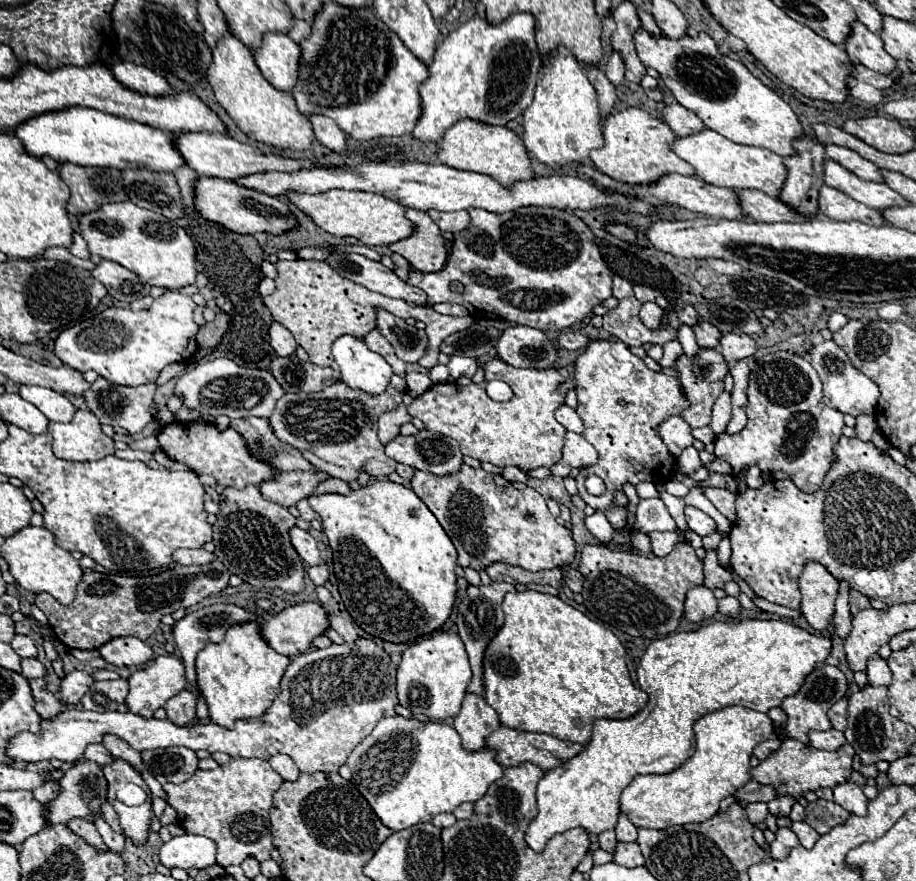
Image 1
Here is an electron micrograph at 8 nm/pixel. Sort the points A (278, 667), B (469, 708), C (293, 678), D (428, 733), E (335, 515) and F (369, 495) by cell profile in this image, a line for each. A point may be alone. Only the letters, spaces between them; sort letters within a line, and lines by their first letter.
A
B
C
D
E F

